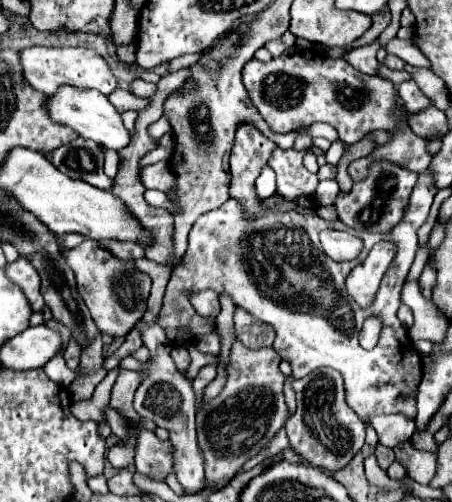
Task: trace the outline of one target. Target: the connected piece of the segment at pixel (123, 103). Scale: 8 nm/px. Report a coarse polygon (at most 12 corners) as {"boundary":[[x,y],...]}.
{"boundary":[[116,89],[108,99],[119,113],[148,107],[148,98],[138,98]]}

